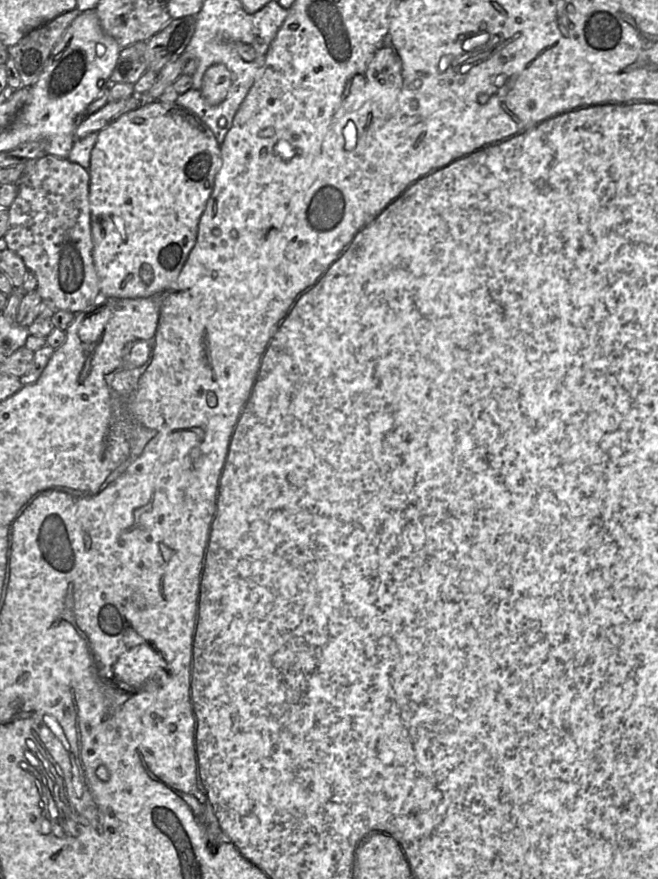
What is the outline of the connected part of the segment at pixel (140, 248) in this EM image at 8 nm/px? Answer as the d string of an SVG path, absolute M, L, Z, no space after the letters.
M175 102L144 103L98 132L88 171L93 260L102 299L152 296L177 279L195 246L200 218L220 167L220 144L212 131Z

